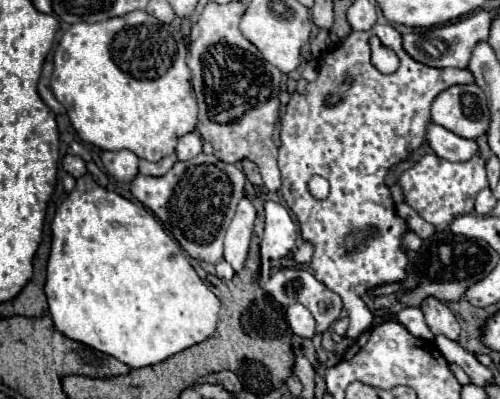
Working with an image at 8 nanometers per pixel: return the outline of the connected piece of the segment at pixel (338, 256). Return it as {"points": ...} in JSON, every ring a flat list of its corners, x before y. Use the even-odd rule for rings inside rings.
{"points":[[375,24,375,26,371,26,371,30,365,30,365,32,351,32,351,34,345,38,345,42,343,42,341,46,337,46,337,48,333,48,333,50,327,50,327,52,323,52,323,54,319,56,319,68,317,68,317,70,319,70,319,72,317,72,317,78,315,78,313,82,307,84,307,92,305,92,305,94,299,94,299,92,293,92,293,94,291,94,291,100,289,100,289,104,287,104,287,110,285,110,285,114,281,116,281,120,279,120,279,124,281,124,279,170,281,170,281,178,283,178,281,194,283,194,285,202,287,202,287,206,293,210,293,214,295,214,297,220,299,220,301,236,303,236,305,240,313,242,313,246,315,246,315,254,313,254,313,258,311,258,311,268,315,270,315,278,319,278,319,282,323,282,329,290,337,292,337,294,341,296,341,300,343,300,343,306,347,306,347,312,349,312,349,332,347,332,347,336,355,340,361,332,365,332,365,330,371,326,371,310,367,310,367,306,365,306,365,302,363,302,363,294,365,294,369,288,373,288,373,286,381,286,381,284,387,284,387,282,399,282,399,280,405,278,407,258,405,258,405,252,403,252,403,248,401,248,401,236,403,236,403,232,407,230,407,226,405,226,405,222,403,222,403,220,395,214,395,210,393,210,395,204,393,204,393,200,391,200,389,188,385,186,385,174,387,174,387,170,389,170,391,166,395,166,397,162,405,160,405,158,409,156,409,152,417,150,417,148,425,142,425,128,427,128,427,124,431,122,429,110,431,110,431,102,435,100,435,96,437,96,439,92,443,92,445,88,453,86,453,84,471,84,471,82,473,82,473,74,471,74,469,70,459,70,459,68,443,68,443,70,439,70,439,68,431,68,431,66,423,66,421,62,415,62,415,60,403,50,401,34,399,34,393,26,389,26,389,24],[371,36,379,36,379,40,381,40,385,46,389,46,389,48,393,48,393,50,397,52,397,56,399,56,399,60,401,60,401,66,399,66,399,70,397,70,395,74,381,74,381,72,377,72,377,70,371,66,371,62,369,62,369,38,371,38],[315,174,319,174,319,176,323,176,323,178,327,178,327,180,331,182,331,192,329,192,329,196,327,196,325,200,315,200,315,198,309,194,309,190,307,190,307,180,309,180,311,176,315,176]]}

